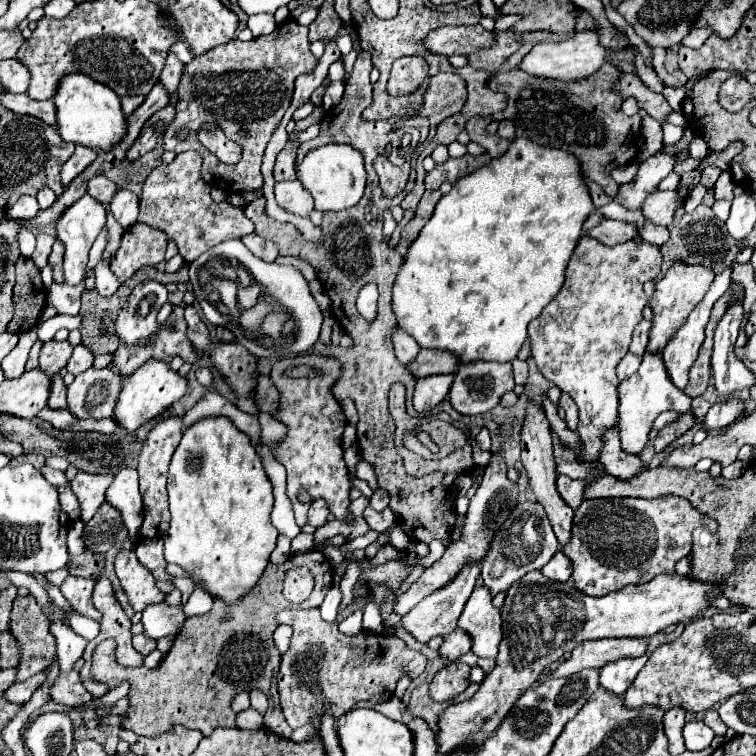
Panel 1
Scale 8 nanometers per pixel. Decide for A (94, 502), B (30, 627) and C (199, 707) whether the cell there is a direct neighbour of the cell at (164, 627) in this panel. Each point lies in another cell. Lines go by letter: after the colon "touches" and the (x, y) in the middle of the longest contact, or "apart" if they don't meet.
A: apart
B: apart
C: touches (181, 627)

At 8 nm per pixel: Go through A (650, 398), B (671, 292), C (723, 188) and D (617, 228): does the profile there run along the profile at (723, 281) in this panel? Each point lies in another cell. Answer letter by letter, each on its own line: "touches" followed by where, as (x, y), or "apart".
A: touches (669, 373)
B: touches (689, 313)
C: apart
D: apart

